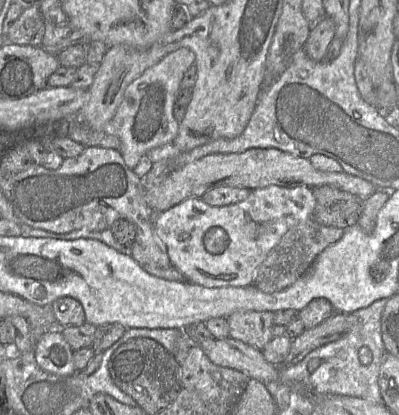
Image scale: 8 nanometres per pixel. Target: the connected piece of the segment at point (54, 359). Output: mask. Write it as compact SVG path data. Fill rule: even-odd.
M62 329L43 334L34 348L34 361L43 370L60 376L75 374L74 350L65 340Z

